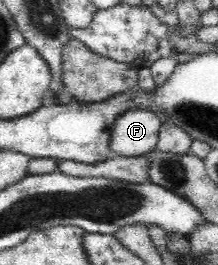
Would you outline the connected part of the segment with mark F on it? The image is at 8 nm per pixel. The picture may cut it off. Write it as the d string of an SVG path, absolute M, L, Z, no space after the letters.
M129 109L114 119L110 153L120 157L144 156L157 147L160 119L154 112Z

